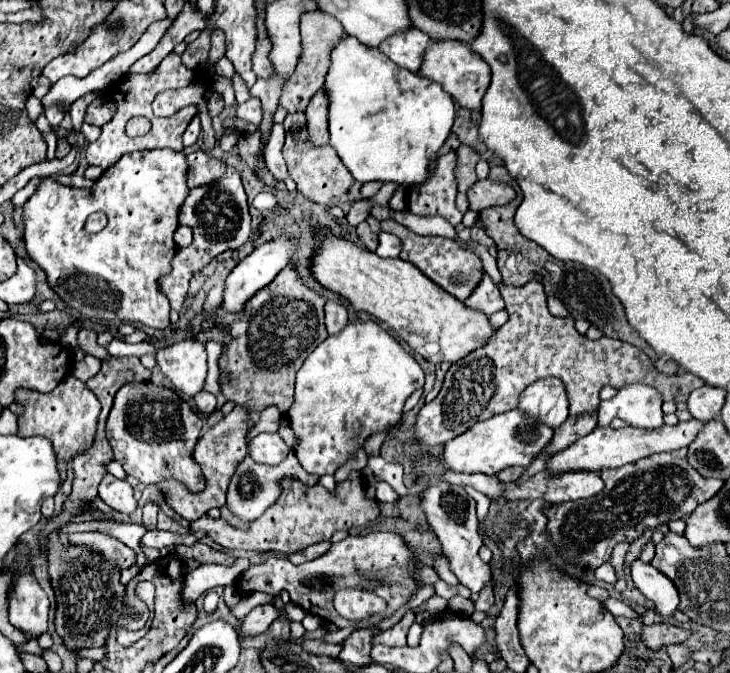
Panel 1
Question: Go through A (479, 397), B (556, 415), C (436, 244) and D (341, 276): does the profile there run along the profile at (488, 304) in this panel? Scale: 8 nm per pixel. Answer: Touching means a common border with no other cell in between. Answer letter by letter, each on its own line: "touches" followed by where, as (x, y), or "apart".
A: touches (501, 297)
B: apart
C: touches (475, 288)
D: touches (475, 309)

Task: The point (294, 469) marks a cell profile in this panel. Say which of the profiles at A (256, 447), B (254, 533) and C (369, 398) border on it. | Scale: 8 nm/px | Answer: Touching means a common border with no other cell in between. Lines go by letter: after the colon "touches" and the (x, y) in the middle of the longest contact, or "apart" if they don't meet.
A: touches (266, 463)
B: touches (281, 492)
C: touches (301, 465)

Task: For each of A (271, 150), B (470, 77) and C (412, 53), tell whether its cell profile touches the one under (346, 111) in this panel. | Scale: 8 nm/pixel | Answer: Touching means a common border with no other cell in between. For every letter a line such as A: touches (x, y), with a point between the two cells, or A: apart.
A: apart
B: touches (439, 83)
C: touches (395, 62)

